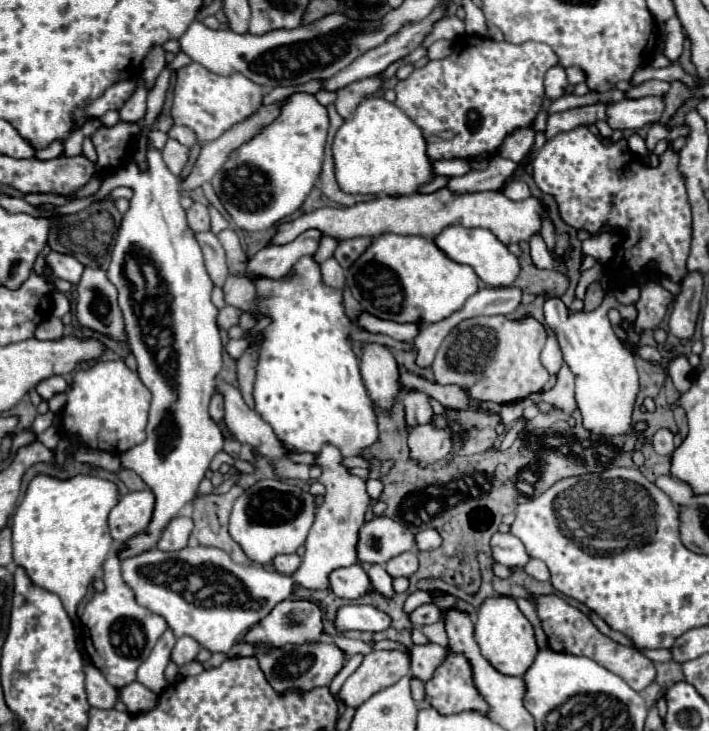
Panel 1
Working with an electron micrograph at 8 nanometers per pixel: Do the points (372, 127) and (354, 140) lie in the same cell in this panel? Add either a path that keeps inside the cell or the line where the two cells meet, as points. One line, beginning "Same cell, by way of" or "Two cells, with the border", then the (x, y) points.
Same cell, by way of (364, 137)

